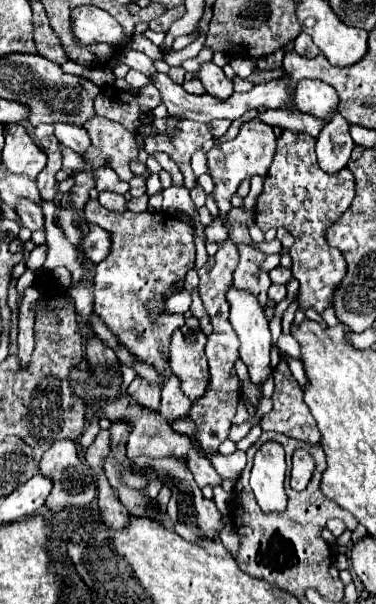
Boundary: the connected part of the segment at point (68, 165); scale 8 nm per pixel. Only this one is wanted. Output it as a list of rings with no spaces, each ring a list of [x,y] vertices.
[[[59,144],[61,146],[61,154],[63,154],[63,170],[67,172],[67,174],[71,174],[71,172],[79,172],[79,170],[87,170],[87,162],[83,162],[83,156],[79,156],[77,152],[73,152],[71,148],[67,148],[67,146],[63,146],[63,144]]]

